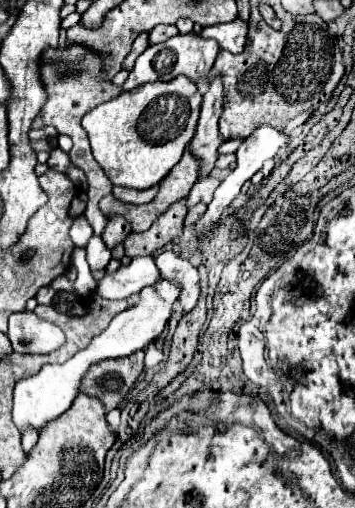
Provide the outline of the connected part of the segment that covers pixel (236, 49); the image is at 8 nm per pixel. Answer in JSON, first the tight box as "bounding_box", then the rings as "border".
{"bounding_box":[200,19,248,53],"border":[[[234,19],[230,23],[206,27],[202,29],[200,35],[216,39],[220,49],[226,49],[230,53],[242,53],[246,45],[246,31],[248,31],[248,25],[244,25],[240,19]]]}

